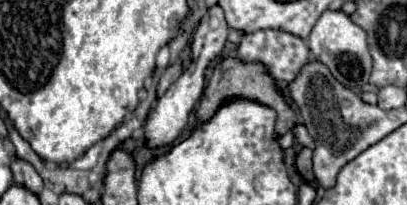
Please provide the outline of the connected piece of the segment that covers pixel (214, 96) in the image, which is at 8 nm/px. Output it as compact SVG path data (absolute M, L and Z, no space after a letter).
M223 59L217 67L213 77L209 79L203 97L199 101L199 109L195 115L195 127L201 123L207 123L221 105L225 105L231 99L249 99L249 101L257 101L261 105L267 105L271 109L277 111L277 123L275 123L275 135L281 137L285 135L293 125L295 125L295 113L293 109L283 101L281 93L275 89L275 81L263 71L263 67L259 67L259 63L239 63L239 59Z

